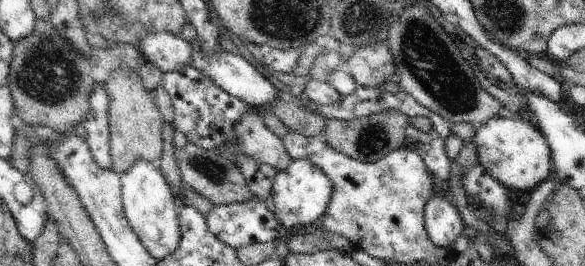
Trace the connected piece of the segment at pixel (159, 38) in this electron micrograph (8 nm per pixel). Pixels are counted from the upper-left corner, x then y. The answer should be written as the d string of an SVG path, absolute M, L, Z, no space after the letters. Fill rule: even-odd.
M147 33L141 38L140 51L146 60L156 65L163 74L191 66L191 44L172 33Z

